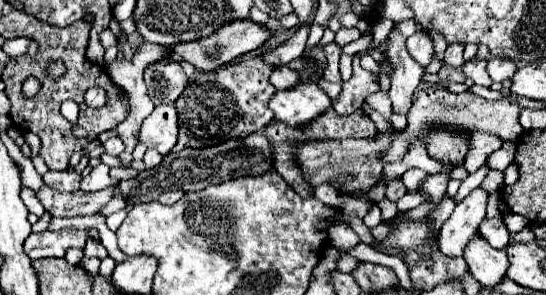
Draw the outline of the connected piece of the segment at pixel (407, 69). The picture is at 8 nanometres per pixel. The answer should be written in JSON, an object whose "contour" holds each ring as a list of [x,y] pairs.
{"contour":[[[391,31],[387,35],[387,45],[385,45],[383,55],[391,63],[389,95],[393,101],[393,109],[407,113],[411,103],[413,103],[413,93],[415,93],[417,85],[421,83],[423,67],[407,53],[405,37],[401,33],[395,33],[395,31]]]}

